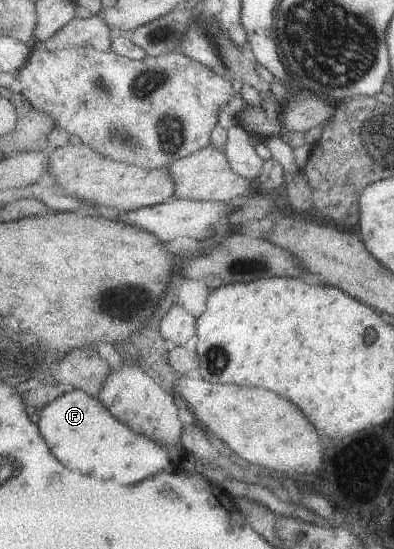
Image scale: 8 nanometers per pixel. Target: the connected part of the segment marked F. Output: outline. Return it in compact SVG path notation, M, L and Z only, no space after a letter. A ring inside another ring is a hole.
M73 389L60 395L40 410L40 432L58 460L70 468L100 480L114 480L118 484L138 484L161 472L177 470L188 458L184 446L168 449L150 437L137 433L84 390Z

